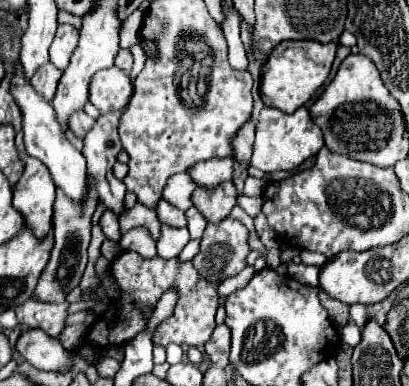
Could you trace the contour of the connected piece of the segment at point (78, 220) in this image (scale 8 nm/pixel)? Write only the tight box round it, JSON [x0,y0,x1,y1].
[35,174,99,302]

